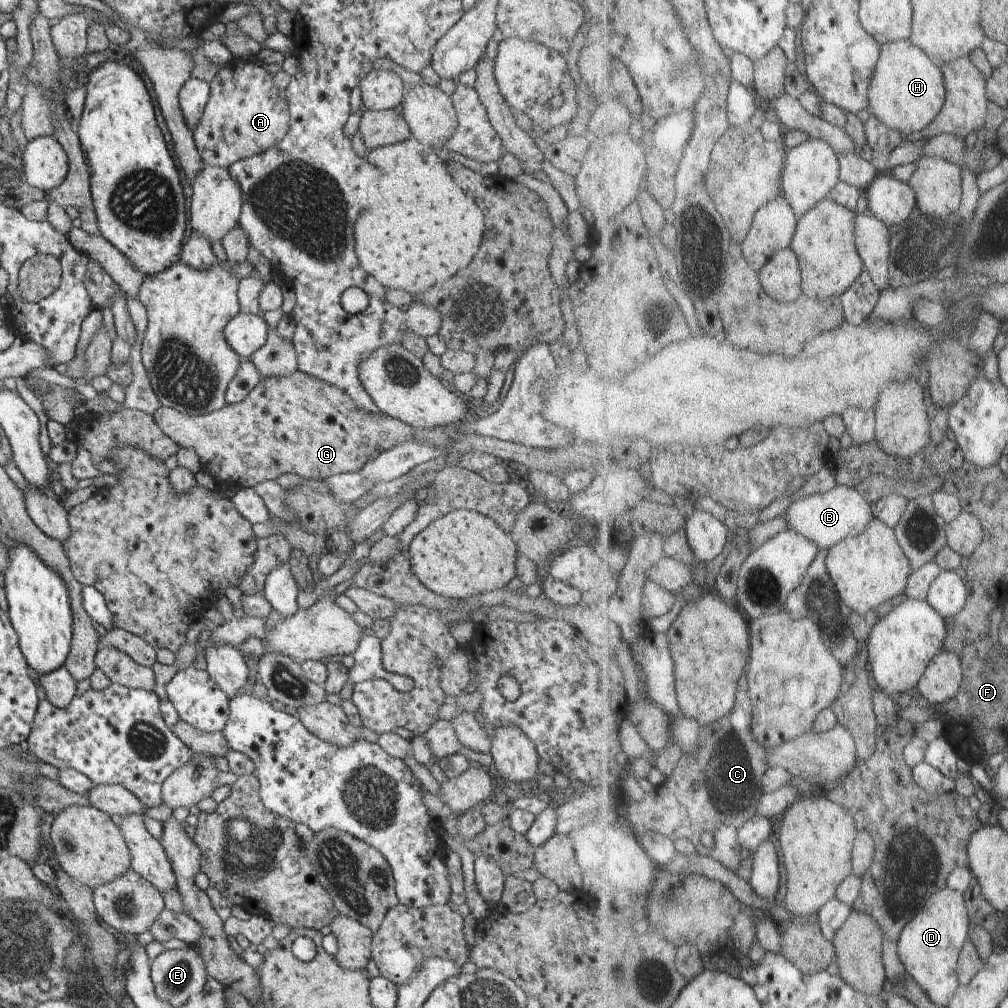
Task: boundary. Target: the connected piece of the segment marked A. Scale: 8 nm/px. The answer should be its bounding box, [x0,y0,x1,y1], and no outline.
[193,56,291,168]

